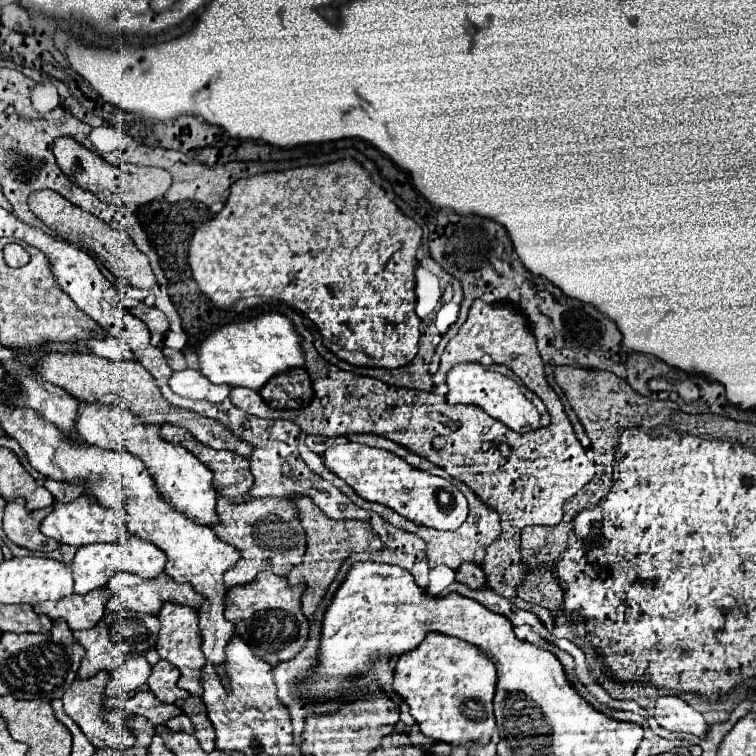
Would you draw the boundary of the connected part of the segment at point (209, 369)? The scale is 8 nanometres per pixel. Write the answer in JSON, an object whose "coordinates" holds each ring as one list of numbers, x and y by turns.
{"coordinates":[[263,311,247,321,227,323,211,331,197,349,197,365,199,371,215,385,227,383,259,391,273,375,293,367,303,367,301,337,285,315,277,311]]}

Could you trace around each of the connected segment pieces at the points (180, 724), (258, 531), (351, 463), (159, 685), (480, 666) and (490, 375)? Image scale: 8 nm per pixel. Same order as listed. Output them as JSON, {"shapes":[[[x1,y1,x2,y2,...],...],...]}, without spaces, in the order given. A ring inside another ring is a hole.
{"shapes":[[[177,715,169,721,165,721,165,727,169,727,171,731,183,731,183,733,193,733,193,723,189,721,187,715]],[[219,497,215,513,219,517,217,525,213,525,215,535,221,541,243,551,243,559,237,563,237,567,225,573,225,585,229,589,239,585,249,585,251,581,255,581,257,573,261,571,271,571,275,575,287,577,289,571,303,561,307,549,307,535,299,521,299,509,291,499,247,497,243,503,231,503,225,497],[249,543,251,543,251,551,249,551]],[[343,443,331,445,325,451,323,459,325,467,341,477,347,485,351,485,359,497,371,503,383,503,385,507,393,509,413,523,421,523,425,527,441,531,453,531,461,527,461,523,467,519,467,499,451,481,435,477,427,471,417,471,407,461,389,451,373,449,361,443]],[[159,661,153,667,153,673,151,673,147,685,157,695,159,701,163,701,163,703,175,703,177,699,189,697,187,691,183,691,183,689,177,687,177,681,179,681,177,667,171,665,169,661]],[[429,633,419,647,403,653,395,667,393,689,411,709,421,733,451,745,487,745,495,731,493,695,497,685,495,665,473,647,455,637]],[[459,363,447,373,447,403,449,405,477,405,493,419,505,423,517,433,529,433,549,425,549,413,535,393,531,393,521,379,505,365,481,365,481,363]]]}

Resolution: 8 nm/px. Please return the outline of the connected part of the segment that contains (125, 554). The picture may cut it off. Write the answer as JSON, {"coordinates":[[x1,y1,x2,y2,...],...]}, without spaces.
{"coordinates":[[131,537,129,541,119,541,119,543,93,543,93,545,83,545,77,549,77,555,71,563,73,579,75,579,75,593,89,593,93,589,105,587,109,583,109,577,113,573,133,573,143,579,153,579,165,573,165,563,167,557,161,553,161,549,155,549,153,543,141,541,139,537]]}

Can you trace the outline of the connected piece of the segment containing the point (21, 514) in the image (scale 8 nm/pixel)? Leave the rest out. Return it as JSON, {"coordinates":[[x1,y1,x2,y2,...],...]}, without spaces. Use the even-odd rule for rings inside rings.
{"coordinates":[[17,499,13,503,9,503,5,507,5,517,3,517,3,529,5,535,19,547,31,549,31,551,55,551,59,547,57,541,45,537,39,527,41,521,49,515,49,507,47,509,39,509,39,511,27,511,25,509,25,501]]}

